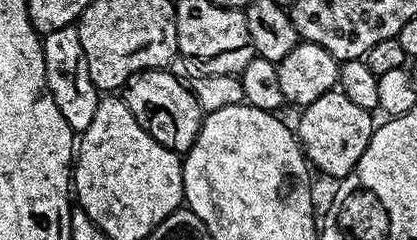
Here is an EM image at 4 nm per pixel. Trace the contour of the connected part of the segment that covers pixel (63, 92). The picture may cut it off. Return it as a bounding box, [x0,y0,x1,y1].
[42,24,101,134]

